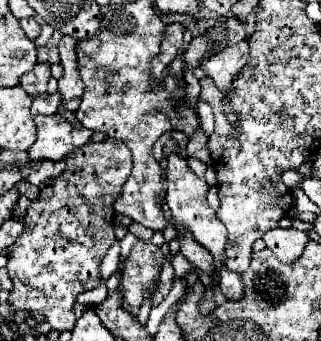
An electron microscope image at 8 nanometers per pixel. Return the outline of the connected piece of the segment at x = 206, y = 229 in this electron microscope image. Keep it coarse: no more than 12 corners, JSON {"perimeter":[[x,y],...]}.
{"perimeter":[[168,155],[172,223],[226,261],[226,227],[206,203],[208,185],[186,159]]}

